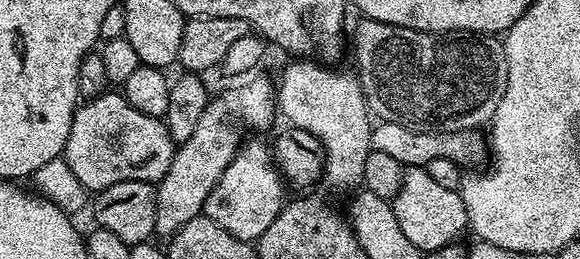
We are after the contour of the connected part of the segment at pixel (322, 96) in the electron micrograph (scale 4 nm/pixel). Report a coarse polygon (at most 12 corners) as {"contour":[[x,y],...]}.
{"contour":[[316,60],[280,74],[276,109],[324,149],[323,185],[352,192],[372,151],[359,77]]}

